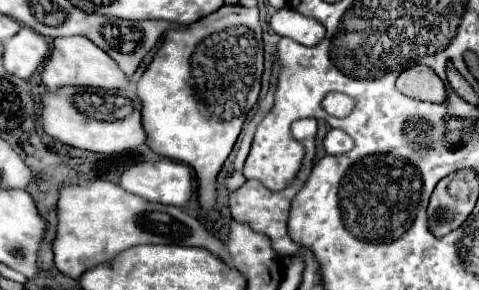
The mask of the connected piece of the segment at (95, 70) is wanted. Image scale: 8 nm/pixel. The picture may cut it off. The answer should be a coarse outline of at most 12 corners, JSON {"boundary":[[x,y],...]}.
{"boundary":[[83,36],[55,38],[41,78],[127,88],[117,62]]}

